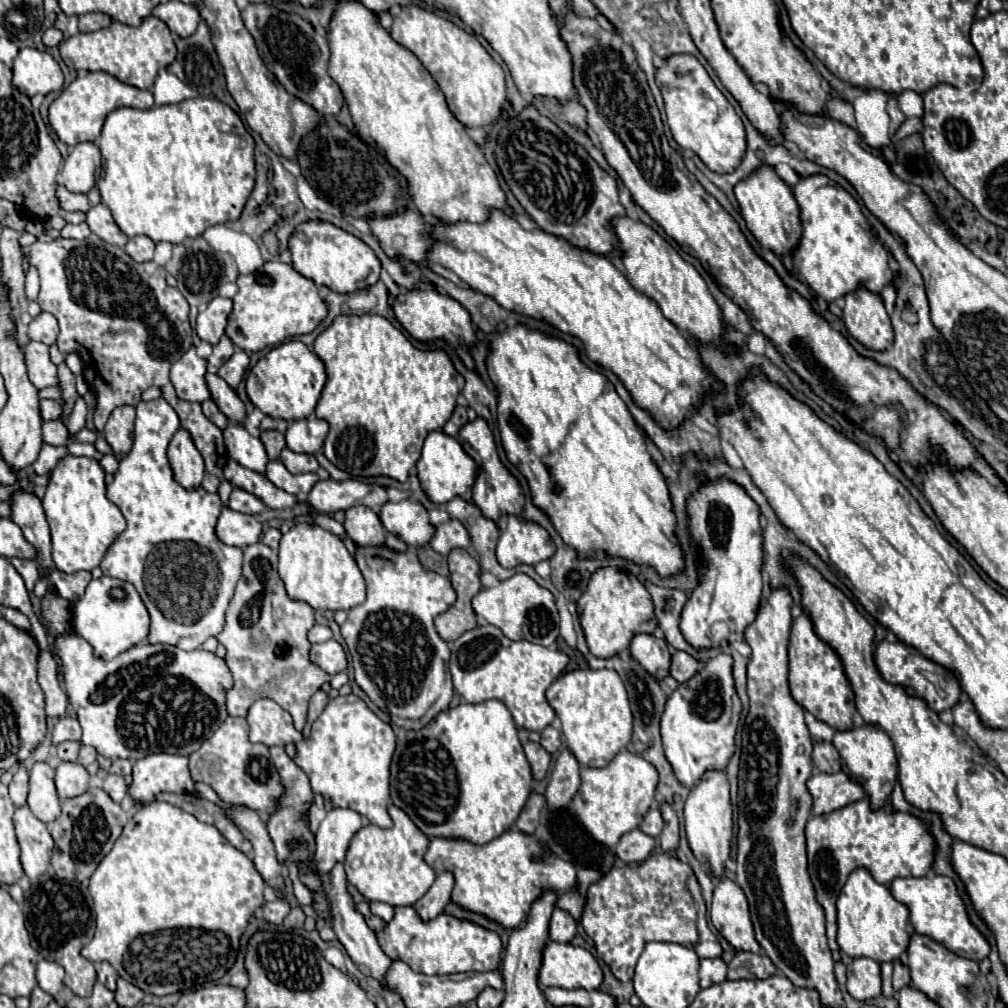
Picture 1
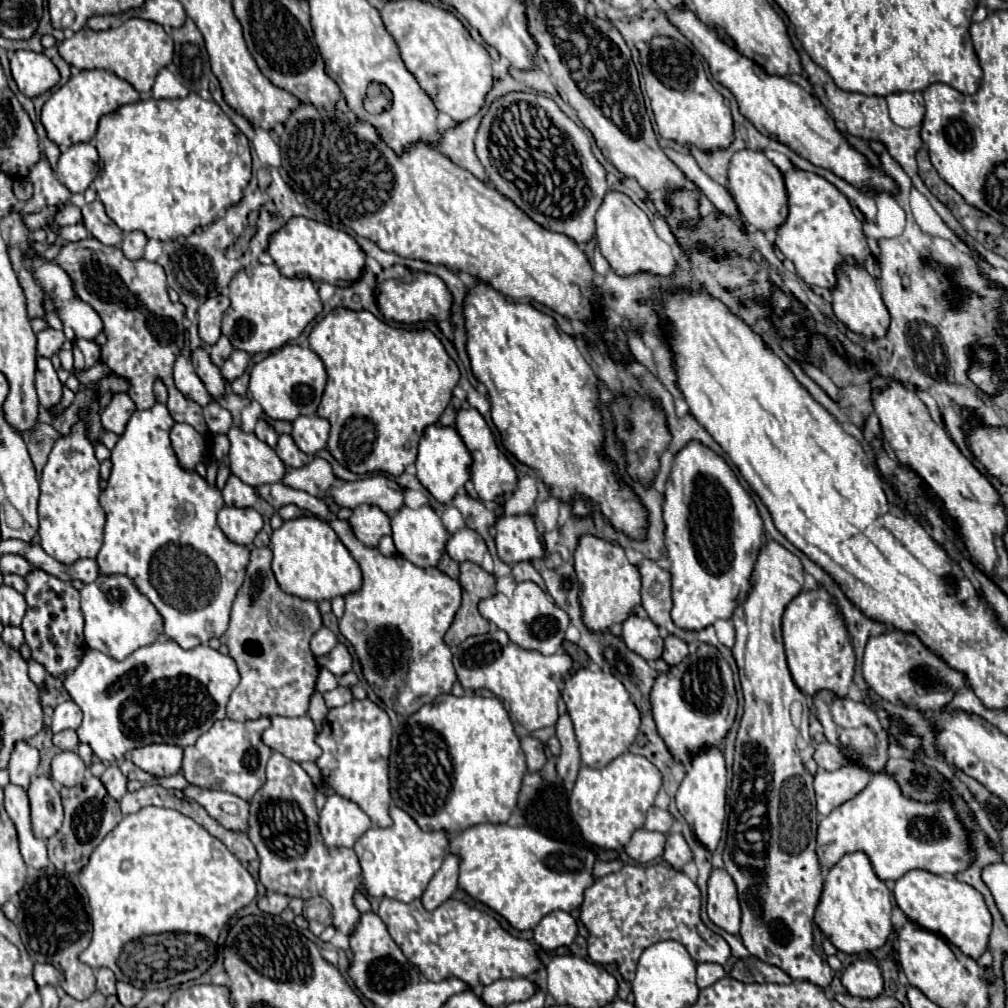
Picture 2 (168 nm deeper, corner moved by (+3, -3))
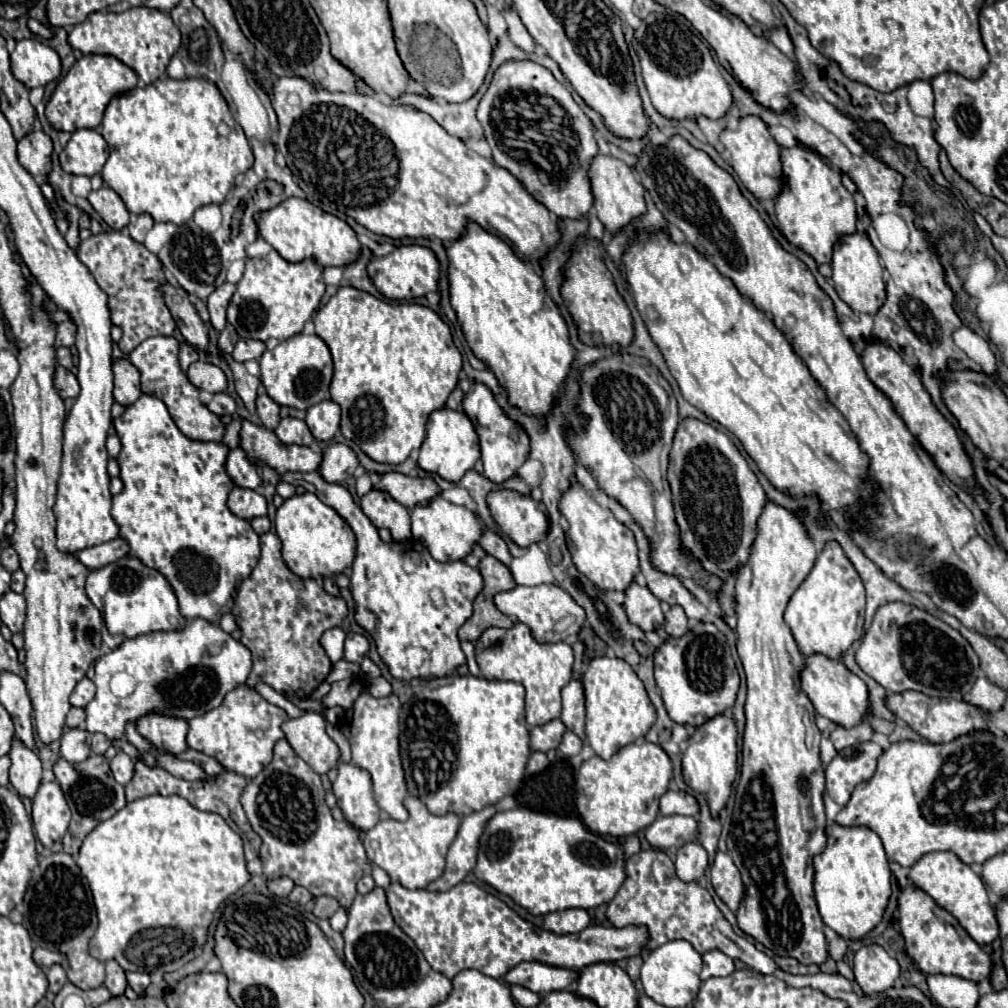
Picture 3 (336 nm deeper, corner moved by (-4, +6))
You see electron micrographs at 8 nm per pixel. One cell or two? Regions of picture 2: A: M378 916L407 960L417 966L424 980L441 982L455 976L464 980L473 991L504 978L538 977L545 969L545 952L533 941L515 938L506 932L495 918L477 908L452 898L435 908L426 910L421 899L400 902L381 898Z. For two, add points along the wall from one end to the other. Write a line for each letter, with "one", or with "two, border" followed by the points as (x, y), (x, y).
A: one

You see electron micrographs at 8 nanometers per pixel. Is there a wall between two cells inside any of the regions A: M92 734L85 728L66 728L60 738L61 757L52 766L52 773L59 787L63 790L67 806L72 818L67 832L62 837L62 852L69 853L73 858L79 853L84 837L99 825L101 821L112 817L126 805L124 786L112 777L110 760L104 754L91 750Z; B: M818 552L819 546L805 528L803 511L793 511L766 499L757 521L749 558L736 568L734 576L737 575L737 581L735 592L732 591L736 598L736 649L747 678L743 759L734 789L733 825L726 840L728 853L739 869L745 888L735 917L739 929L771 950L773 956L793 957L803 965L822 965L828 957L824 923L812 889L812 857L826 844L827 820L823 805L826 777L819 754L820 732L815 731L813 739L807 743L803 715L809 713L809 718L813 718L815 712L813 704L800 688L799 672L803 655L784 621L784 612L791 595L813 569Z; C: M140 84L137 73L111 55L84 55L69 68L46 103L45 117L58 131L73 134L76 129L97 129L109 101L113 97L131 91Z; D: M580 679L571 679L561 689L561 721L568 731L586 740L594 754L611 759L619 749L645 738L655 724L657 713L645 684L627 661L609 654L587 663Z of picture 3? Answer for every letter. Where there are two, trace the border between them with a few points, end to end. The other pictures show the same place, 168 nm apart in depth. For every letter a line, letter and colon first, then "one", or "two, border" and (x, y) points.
A: two, border (92, 752), (78, 762), (71, 762), (61, 756)
B: one
C: one
D: two, border (580, 678), (584, 692), (585, 738)

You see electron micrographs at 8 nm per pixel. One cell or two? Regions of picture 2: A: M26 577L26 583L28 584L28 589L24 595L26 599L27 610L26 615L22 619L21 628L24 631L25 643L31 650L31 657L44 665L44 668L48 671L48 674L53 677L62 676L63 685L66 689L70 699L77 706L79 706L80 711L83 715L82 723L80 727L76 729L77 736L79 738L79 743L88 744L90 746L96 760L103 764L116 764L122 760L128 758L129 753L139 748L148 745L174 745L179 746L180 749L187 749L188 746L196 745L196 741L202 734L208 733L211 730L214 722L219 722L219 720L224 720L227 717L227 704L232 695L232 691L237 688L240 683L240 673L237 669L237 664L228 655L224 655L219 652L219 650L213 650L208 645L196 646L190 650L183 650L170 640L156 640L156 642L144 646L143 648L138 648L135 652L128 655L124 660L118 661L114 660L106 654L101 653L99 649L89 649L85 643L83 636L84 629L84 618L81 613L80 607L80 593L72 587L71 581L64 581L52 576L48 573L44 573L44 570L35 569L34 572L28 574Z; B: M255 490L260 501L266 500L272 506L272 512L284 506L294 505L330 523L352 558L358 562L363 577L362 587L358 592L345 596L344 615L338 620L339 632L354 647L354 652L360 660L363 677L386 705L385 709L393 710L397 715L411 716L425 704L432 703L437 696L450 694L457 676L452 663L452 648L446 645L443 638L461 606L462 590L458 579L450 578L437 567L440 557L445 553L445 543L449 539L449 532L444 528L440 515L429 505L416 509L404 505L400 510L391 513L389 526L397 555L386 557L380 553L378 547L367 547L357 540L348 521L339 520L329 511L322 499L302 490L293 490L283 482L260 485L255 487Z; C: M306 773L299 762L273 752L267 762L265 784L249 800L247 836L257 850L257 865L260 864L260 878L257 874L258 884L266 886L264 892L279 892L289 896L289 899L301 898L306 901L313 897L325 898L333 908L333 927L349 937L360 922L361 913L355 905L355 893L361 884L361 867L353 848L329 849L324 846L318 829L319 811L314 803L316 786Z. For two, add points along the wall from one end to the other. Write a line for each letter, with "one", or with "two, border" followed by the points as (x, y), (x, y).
A: two, border (88, 648), (80, 656), (75, 666), (63, 677)
B: two, border (397, 555), (400, 554), (421, 567), (436, 567)
C: one

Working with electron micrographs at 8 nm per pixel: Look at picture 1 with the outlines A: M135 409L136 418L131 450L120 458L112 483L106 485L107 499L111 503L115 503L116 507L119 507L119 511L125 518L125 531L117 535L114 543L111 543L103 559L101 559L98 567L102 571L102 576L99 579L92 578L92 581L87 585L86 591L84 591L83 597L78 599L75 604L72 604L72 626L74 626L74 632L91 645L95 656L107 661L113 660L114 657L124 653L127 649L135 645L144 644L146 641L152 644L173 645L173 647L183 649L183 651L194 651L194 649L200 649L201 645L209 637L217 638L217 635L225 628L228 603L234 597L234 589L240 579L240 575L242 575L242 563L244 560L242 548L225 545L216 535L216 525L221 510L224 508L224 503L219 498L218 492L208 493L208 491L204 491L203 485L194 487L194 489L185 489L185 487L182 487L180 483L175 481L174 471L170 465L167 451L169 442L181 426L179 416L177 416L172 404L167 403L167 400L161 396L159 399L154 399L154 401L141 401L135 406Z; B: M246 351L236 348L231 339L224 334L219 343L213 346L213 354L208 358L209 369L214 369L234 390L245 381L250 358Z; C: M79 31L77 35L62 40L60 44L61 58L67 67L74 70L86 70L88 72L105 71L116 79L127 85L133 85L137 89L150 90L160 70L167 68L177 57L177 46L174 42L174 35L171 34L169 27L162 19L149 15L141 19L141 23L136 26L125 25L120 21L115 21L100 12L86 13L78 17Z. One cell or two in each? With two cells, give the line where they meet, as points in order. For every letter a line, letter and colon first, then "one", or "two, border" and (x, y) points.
A: two, border (102, 576), (113, 576), (132, 584), (148, 610), (150, 622), (147, 640)
B: two, border (236, 348), (232, 355), (215, 370)
C: two, border (113, 20), (97, 30), (80, 32)

